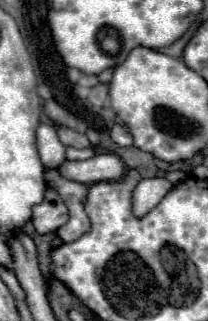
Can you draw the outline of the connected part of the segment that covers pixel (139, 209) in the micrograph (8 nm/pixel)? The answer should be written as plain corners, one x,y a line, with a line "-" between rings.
152,177
152,179
142,179
134,191
132,191
132,213
134,217
144,217
150,209
154,209
160,199
172,189
174,185
166,179

